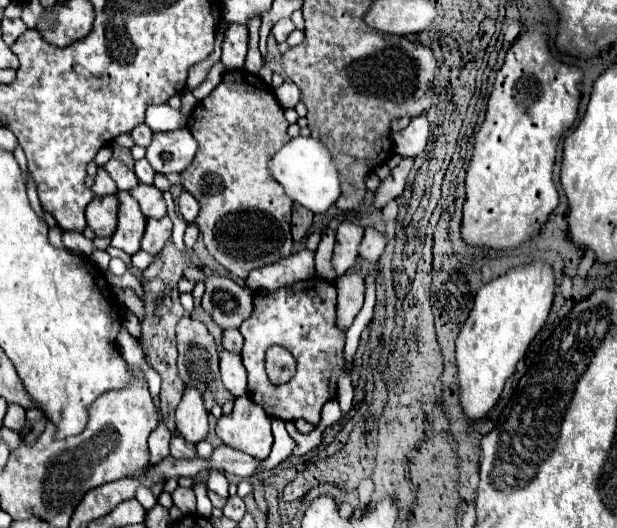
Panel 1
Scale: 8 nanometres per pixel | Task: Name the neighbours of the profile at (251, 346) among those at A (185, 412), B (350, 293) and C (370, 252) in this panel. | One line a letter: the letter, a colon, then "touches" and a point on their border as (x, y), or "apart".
A: apart
B: touches (336, 308)
C: apart

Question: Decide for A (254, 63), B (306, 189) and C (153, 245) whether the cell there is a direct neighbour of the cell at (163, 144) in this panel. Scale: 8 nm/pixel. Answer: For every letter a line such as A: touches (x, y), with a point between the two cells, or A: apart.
A: apart
B: apart
C: apart

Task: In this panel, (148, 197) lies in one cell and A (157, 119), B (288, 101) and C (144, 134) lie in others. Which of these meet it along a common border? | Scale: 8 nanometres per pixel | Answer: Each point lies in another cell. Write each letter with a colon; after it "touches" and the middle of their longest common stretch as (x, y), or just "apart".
A: apart
B: apart
C: apart

